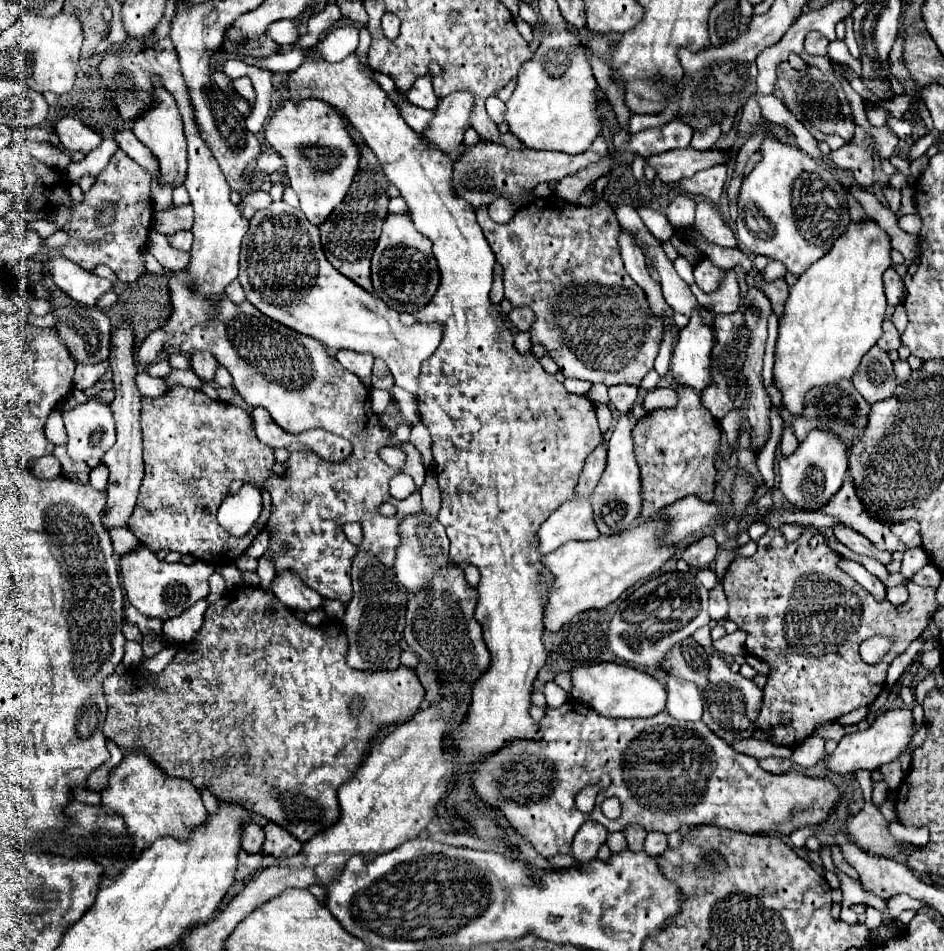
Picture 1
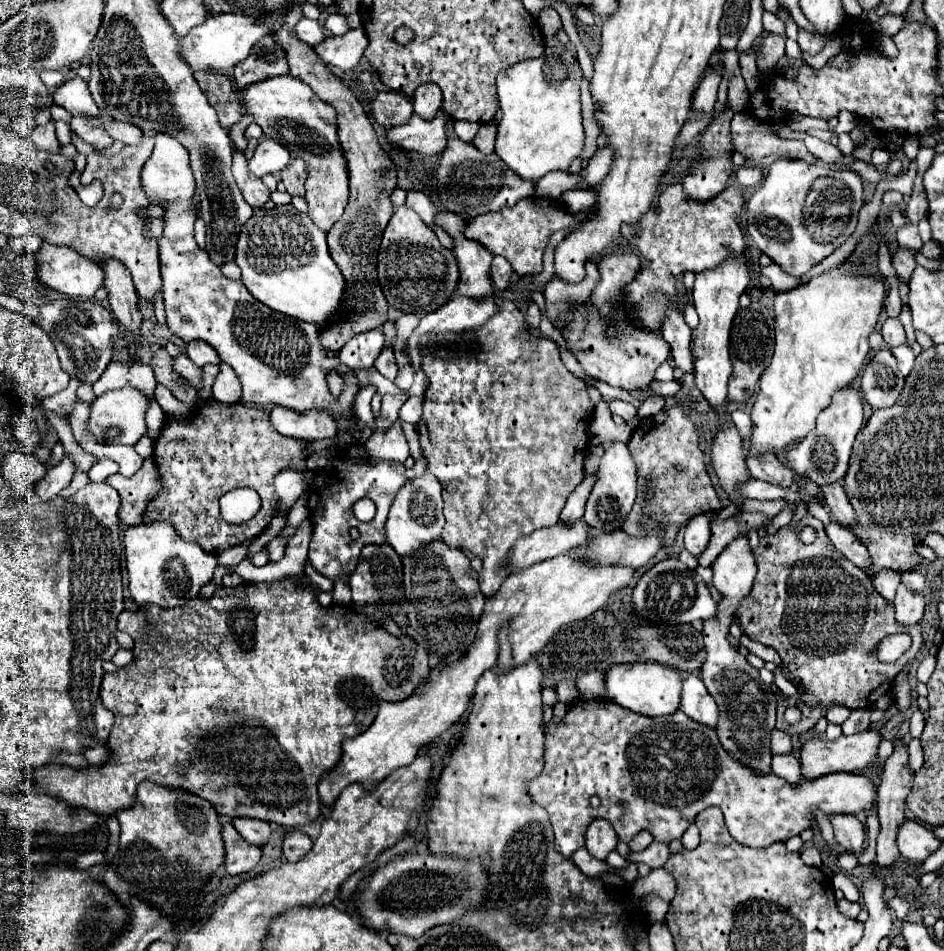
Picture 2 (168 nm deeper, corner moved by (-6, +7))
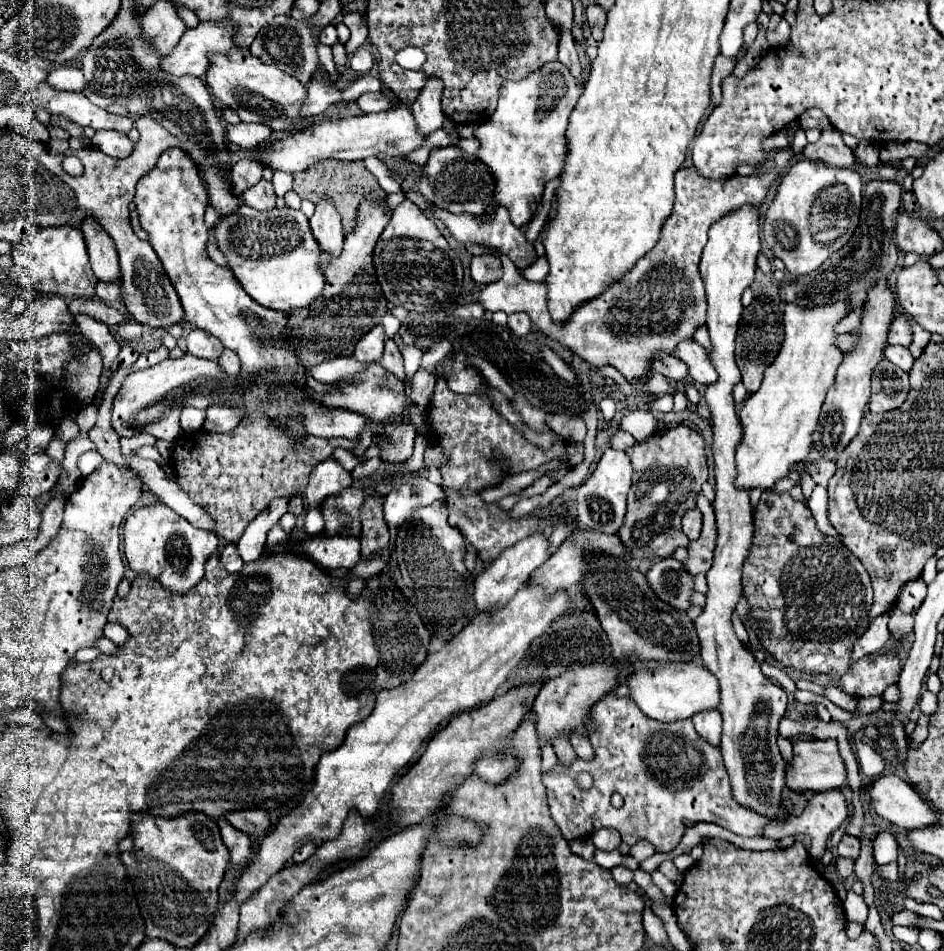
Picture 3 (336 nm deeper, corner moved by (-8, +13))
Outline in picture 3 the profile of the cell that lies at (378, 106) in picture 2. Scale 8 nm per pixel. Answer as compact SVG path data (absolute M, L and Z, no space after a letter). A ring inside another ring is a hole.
M365 93L357 99L357 105L363 113L377 113L393 107L393 103L383 93Z

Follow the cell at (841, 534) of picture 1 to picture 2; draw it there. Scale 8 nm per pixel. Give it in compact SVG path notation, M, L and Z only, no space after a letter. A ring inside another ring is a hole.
M833 483L833 485L821 487L821 491L823 491L825 507L831 513L831 519L849 529L849 521L855 521L855 511L851 509L851 503L847 501L845 489L839 483Z

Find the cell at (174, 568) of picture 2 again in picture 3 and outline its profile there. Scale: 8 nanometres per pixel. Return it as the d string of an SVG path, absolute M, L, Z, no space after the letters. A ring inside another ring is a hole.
M161 501L135 509L127 517L123 533L123 547L129 567L135 573L149 573L171 593L187 593L193 589L203 577L207 557L217 551L215 535L195 529L185 517L177 515Z

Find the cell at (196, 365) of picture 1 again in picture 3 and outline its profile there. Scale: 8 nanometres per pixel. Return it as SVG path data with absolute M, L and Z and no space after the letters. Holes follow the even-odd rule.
M193 329L187 337L187 351L195 357L205 357L205 359L219 359L223 353L223 343L209 335L207 331Z

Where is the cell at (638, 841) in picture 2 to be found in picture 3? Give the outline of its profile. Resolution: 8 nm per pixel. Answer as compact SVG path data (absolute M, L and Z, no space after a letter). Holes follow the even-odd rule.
M643 841L643 843L635 843L633 847L631 847L631 855L635 857L635 861L645 861L645 859L649 859L651 855L655 853L655 849L647 843L647 841Z

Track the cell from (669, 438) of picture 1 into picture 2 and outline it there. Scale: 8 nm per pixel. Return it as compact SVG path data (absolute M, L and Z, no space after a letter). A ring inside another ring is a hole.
M677 403L653 417L643 419L629 439L629 449L637 465L639 485L635 505L621 527L625 533L639 537L665 523L665 541L667 545L673 545L685 521L693 515L721 509L719 495L707 473L705 453L699 449L699 431L689 419L689 405Z

